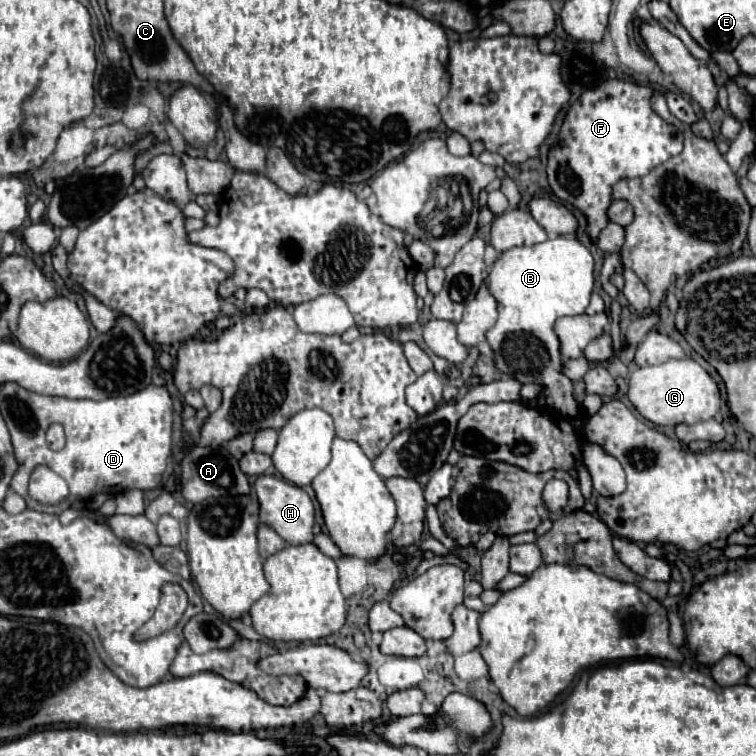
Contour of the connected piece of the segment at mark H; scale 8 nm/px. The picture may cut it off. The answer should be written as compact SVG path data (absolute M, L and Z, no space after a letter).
M259 476L255 480L255 494L261 506L261 522L271 526L287 544L307 544L313 542L315 508L309 494L299 486L279 478L279 476Z

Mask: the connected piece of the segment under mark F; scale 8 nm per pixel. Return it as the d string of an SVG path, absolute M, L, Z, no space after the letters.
M605 80L599 86L583 92L565 114L565 120L559 130L559 142L549 150L547 158L547 176L549 184L557 198L573 204L587 216L587 234L597 242L599 232L607 226L607 208L611 204L611 188L621 178L637 178L649 174L659 164L667 162L671 156L677 156L683 150L683 132L667 124L651 108L653 88L627 82L627 80Z

